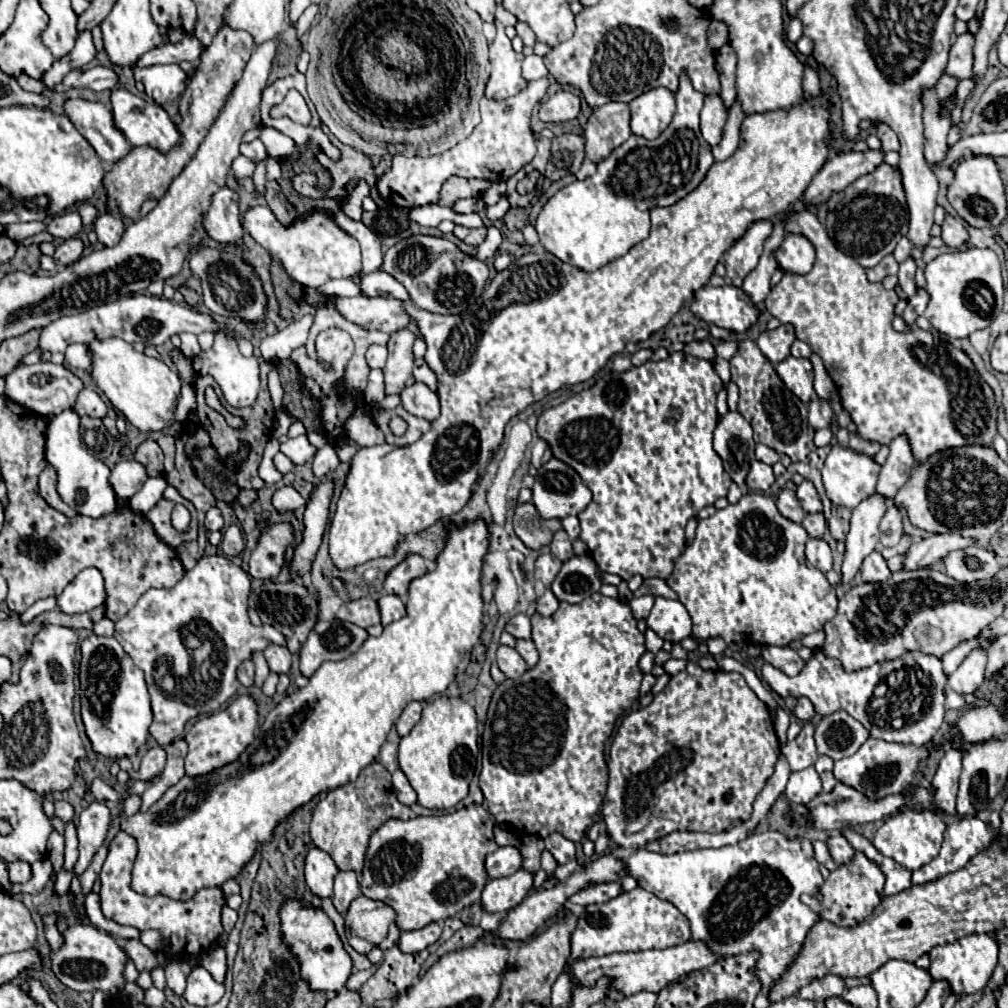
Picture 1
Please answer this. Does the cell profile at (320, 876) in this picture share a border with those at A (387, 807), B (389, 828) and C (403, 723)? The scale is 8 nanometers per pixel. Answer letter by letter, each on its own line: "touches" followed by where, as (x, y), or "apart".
A: touches (328, 855)
B: apart
C: apart

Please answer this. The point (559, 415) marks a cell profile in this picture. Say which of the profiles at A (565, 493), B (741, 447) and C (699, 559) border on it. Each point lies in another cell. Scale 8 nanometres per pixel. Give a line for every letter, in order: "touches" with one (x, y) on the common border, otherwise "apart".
A: touches (580, 479)
B: touches (718, 454)
C: touches (674, 562)

